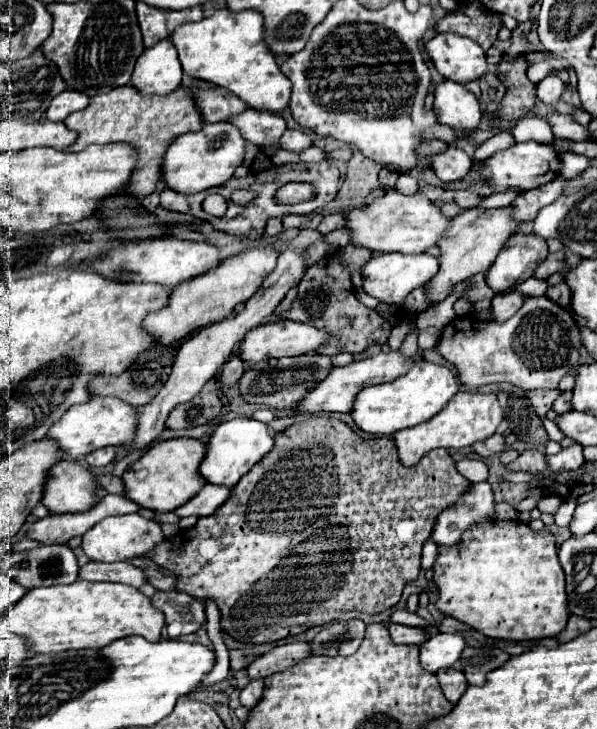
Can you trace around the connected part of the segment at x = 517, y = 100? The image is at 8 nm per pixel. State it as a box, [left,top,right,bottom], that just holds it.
[496,56,536,120]

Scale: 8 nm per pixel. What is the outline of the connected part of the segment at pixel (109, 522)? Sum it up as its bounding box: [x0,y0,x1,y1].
[82,514,164,562]

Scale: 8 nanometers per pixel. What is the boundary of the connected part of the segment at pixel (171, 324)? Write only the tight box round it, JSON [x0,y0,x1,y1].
[144,246,278,348]

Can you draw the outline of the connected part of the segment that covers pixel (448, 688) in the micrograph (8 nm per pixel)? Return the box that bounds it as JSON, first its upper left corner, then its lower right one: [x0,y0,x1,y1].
[436,668,468,704]

